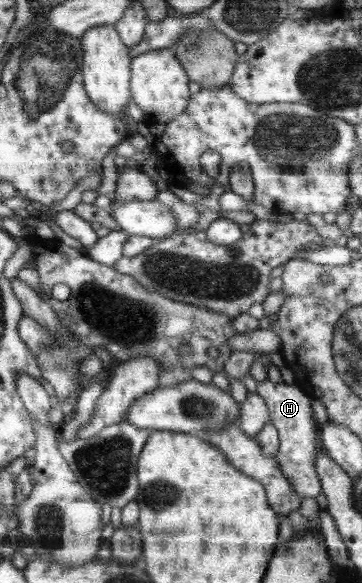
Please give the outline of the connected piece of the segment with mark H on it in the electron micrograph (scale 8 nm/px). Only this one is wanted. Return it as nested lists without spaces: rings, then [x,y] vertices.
[[[266,379],[257,382],[257,394],[264,399],[267,405],[269,420],[278,430],[279,449],[276,452],[277,463],[284,476],[294,484],[294,492],[299,497],[312,498],[321,493],[321,483],[315,473],[314,457],[317,449],[322,449],[318,438],[320,426],[311,411],[310,397],[296,385],[272,383]]]

